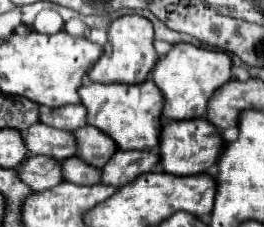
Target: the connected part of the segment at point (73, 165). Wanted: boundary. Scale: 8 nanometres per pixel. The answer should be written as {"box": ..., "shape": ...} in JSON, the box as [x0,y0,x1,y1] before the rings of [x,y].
{"box":[61,157,99,185],"shape":[[[69,157],[61,161],[61,173],[65,181],[77,183],[77,185],[97,185],[99,181],[99,169],[85,165],[79,157]]]}

